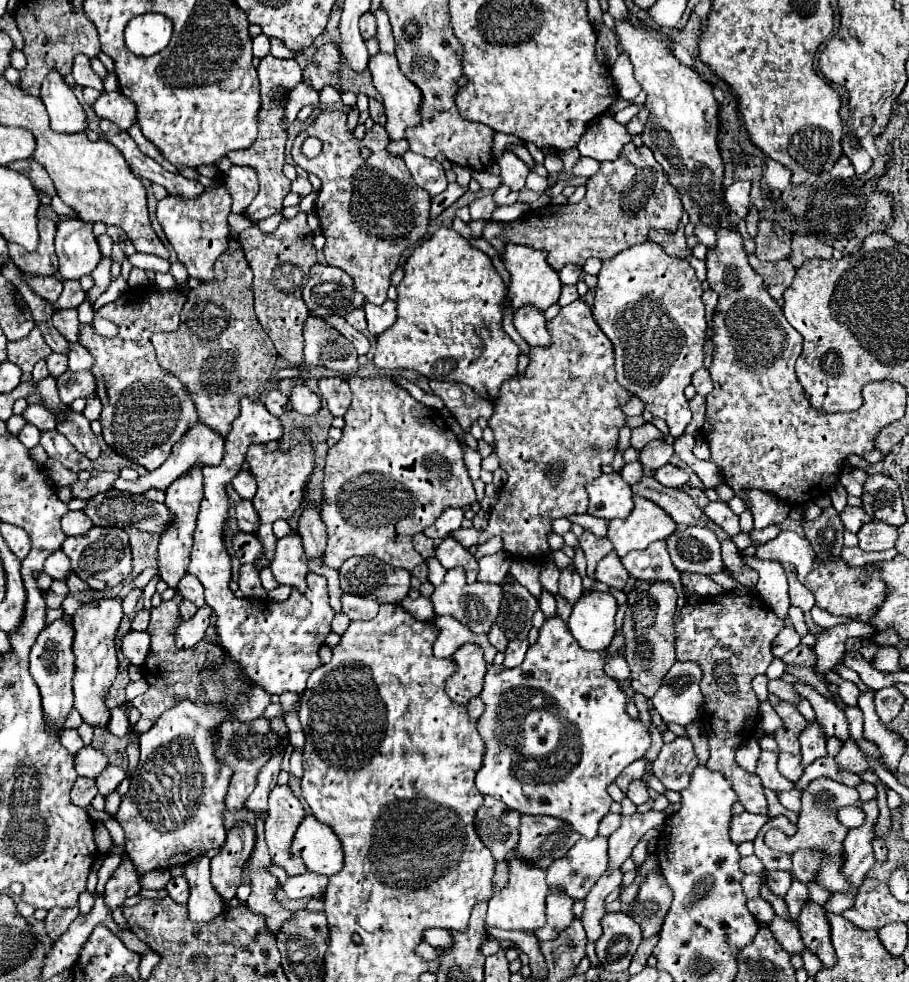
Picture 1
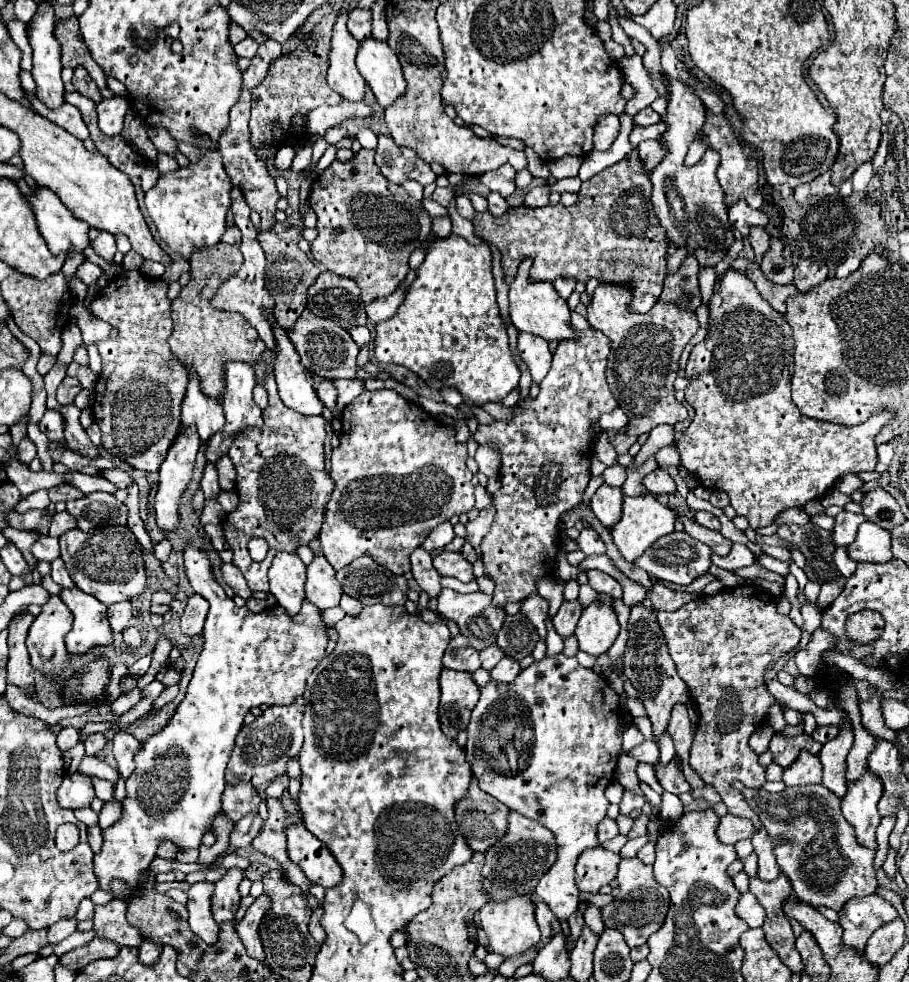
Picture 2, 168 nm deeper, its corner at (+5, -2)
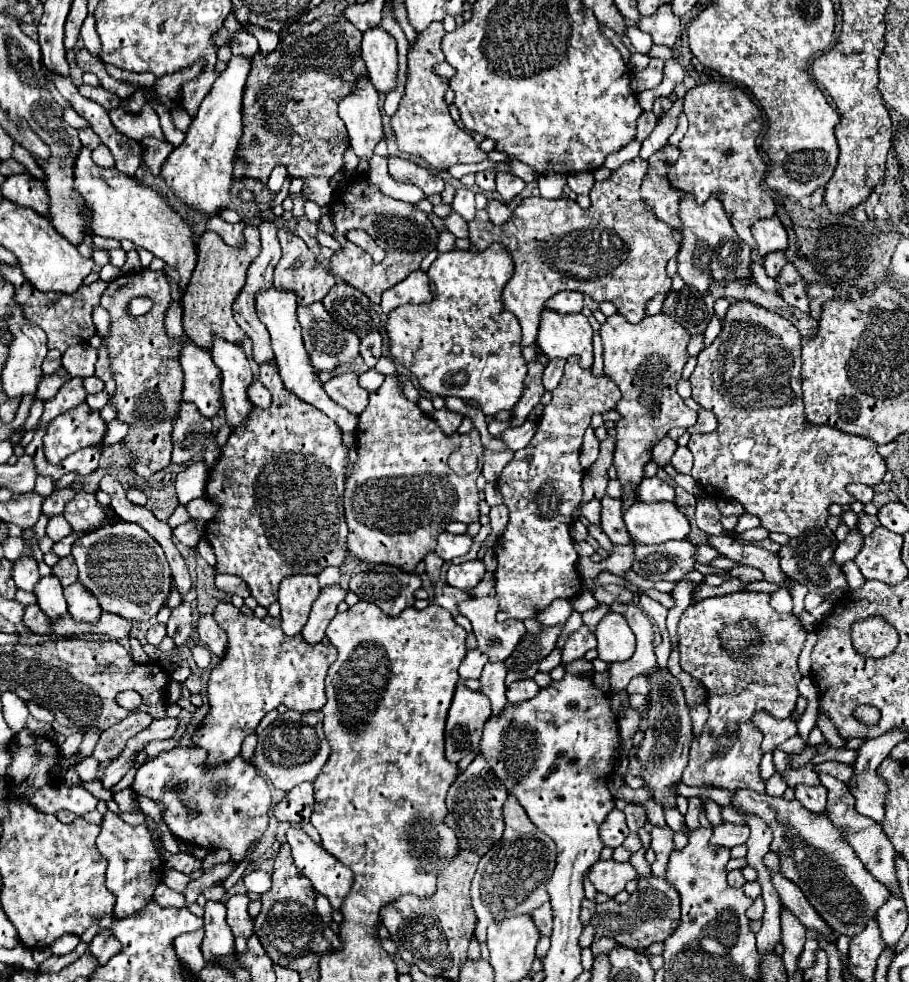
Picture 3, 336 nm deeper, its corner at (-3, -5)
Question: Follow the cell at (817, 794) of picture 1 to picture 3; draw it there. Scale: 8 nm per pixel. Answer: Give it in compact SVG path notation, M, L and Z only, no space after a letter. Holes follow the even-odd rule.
M748 788L736 790L732 806L736 810L760 816L770 826L774 834L770 850L780 856L782 874L788 880L796 882L796 886L804 892L816 912L838 934L846 934L850 938L856 936L888 900L888 888L880 884L868 872L868 868L864 868L864 864L860 864L860 858L856 856L856 852L852 852L852 846L846 844L844 832L840 832L840 828L836 828L836 824L828 820L826 812L814 814L808 812L808 808L804 808L798 800L788 802L780 796L772 798Z

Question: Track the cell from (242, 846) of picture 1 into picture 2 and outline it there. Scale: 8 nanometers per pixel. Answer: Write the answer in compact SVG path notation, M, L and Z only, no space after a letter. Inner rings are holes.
M228 869L226 877L222 877L216 883L216 891L212 897L212 913L214 913L216 923L234 921L234 915L242 899L238 893L238 885L242 879L244 879L242 869Z

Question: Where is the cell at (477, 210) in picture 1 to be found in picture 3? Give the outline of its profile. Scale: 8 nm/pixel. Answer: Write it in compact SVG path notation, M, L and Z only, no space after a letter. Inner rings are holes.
M460 188L456 190L454 202L452 202L452 210L458 212L464 220L472 220L472 216L476 216L476 206L474 206L474 192L468 188Z

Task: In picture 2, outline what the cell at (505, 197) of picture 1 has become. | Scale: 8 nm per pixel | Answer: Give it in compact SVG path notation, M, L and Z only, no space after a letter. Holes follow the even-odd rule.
M490 193L488 195L488 211L492 215L496 215L496 217L504 215L506 209L508 209L508 203L506 203L506 199L500 193Z

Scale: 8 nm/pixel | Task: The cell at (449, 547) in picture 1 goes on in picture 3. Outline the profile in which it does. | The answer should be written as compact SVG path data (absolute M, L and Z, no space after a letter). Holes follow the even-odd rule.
M482 560L450 564L450 568L446 572L446 580L450 586L456 586L456 588L468 592L470 588L474 588L482 580L484 572L486 572L486 568L484 568Z

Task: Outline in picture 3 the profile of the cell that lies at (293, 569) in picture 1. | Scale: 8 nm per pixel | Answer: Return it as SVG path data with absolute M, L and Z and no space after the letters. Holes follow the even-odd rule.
M300 574L300 576L286 576L280 582L280 596L278 602L282 606L282 630L288 636L300 634L302 626L308 620L308 612L312 602L318 598L320 586L316 576Z

